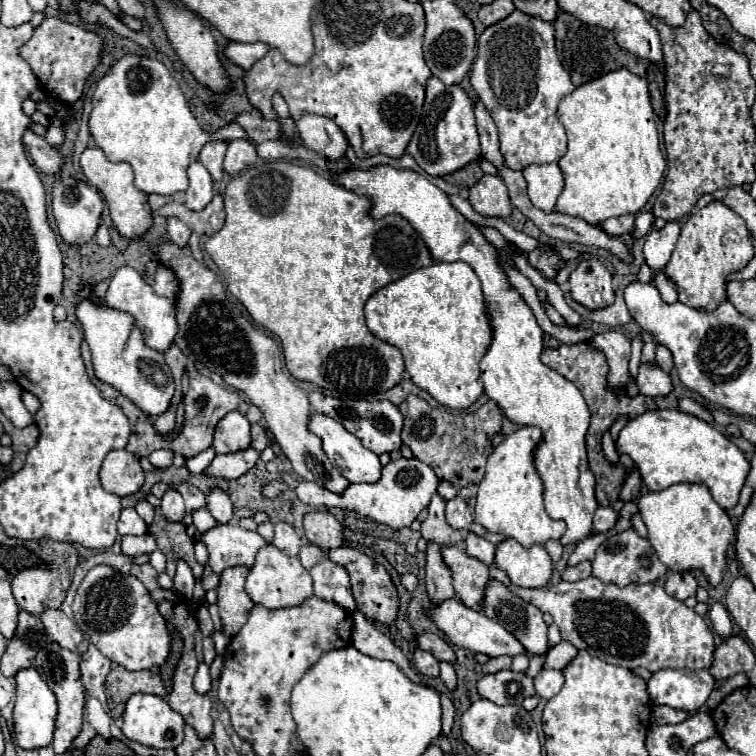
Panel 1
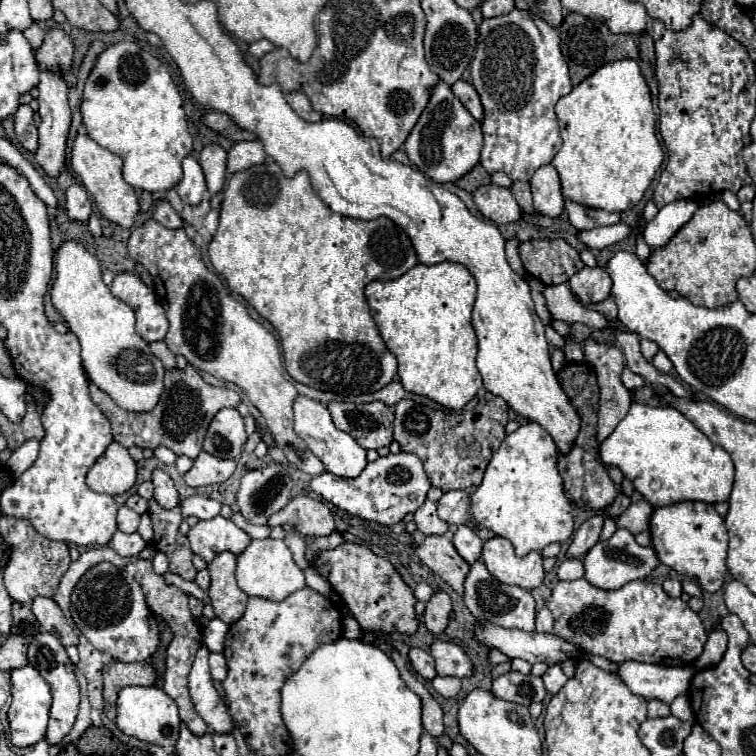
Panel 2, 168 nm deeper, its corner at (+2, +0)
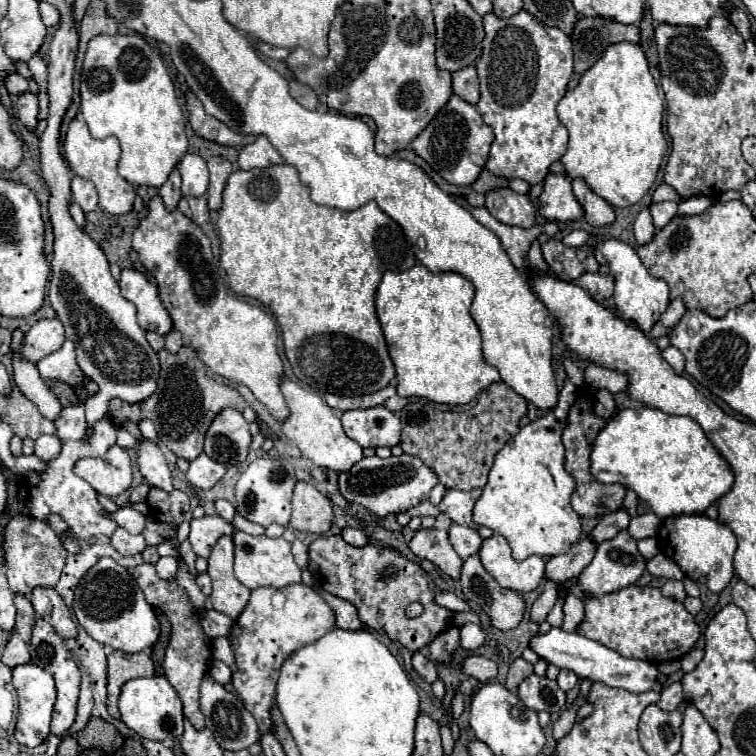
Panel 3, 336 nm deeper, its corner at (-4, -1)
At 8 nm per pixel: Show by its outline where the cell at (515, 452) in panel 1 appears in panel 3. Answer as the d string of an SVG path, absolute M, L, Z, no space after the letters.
M566 378L560 400L554 410L520 428L520 432L496 454L488 484L474 506L474 522L504 536L516 560L528 556L558 556L570 550L580 538L580 516L570 506L570 494L576 488L572 476L564 470L562 428L572 406L576 386Z

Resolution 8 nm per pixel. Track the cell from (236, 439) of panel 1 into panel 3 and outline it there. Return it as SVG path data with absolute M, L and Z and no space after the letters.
M224 408L208 428L204 452L224 466L240 466L246 460L250 442L252 436L242 412Z

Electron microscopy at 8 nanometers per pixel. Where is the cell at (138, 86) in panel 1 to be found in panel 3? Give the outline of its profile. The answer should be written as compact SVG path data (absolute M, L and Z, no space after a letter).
M100 34L90 40L88 52L84 58L82 80L80 80L80 98L82 98L82 116L90 128L92 138L116 136L122 146L122 156L118 162L118 174L130 184L160 188L170 172L178 166L182 156L188 150L188 136L184 130L184 112L174 92L172 78L166 72L166 66L158 54L154 54L148 42L140 34L128 36L106 36Z

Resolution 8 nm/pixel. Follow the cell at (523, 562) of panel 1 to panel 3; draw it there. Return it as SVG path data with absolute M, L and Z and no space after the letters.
M494 534L484 540L478 552L484 568L494 576L494 580L508 590L532 592L540 586L544 578L544 560L540 556L530 556L522 562L512 558L510 544L504 536Z

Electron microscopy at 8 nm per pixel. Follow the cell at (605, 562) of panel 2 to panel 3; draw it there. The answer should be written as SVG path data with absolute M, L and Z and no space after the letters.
M620 530L618 536L614 536L612 540L598 544L594 560L582 570L582 574L578 578L578 586L572 586L568 590L568 594L578 594L578 598L580 598L580 590L588 590L588 594L592 594L592 596L616 592L620 588L636 584L638 578L646 572L646 564L648 564L648 560L640 554L636 540L628 534L628 530Z

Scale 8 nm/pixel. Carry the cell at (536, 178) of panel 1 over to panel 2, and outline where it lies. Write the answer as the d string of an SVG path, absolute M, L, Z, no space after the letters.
M552 165L540 167L532 179L532 195L534 195L534 209L546 217L558 217L564 211L564 197L560 189L558 171Z

